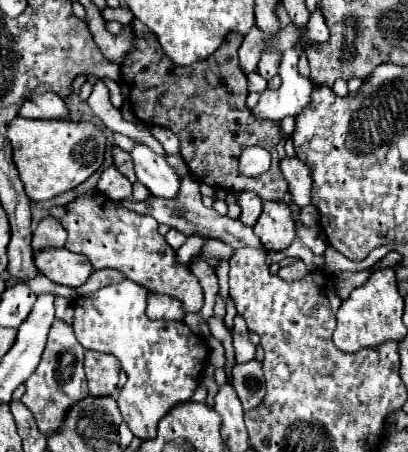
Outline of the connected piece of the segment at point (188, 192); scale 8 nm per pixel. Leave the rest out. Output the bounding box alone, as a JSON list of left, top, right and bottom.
[119,176,265,252]

